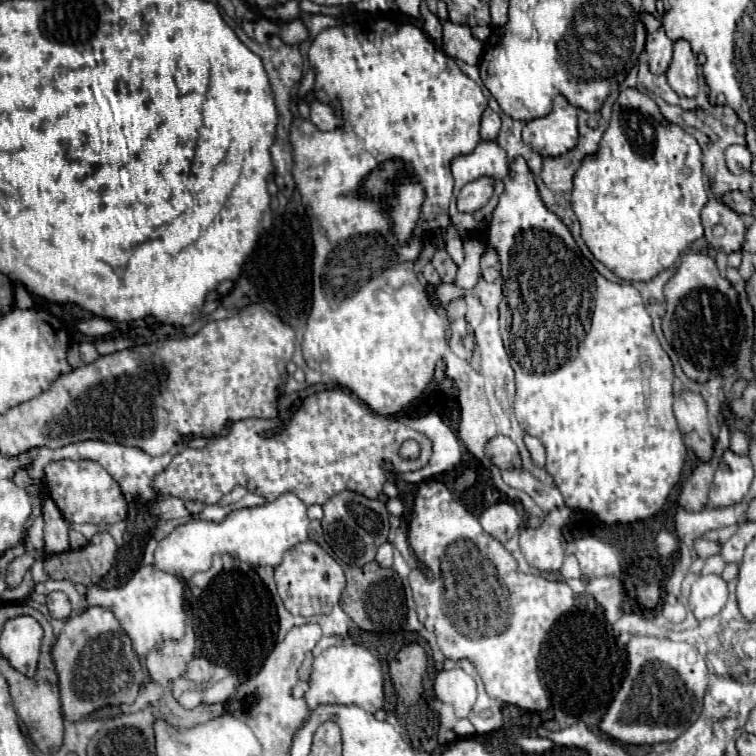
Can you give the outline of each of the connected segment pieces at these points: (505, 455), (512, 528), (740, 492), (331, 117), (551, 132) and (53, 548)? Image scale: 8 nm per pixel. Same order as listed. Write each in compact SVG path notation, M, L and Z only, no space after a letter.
M495 435L493 439L489 439L485 443L485 455L499 469L519 467L519 463L521 463L517 445L509 437L505 437L505 435Z
M497 503L497 505L491 505L489 509L485 509L479 521L481 521L481 527L489 535L493 535L497 541L505 543L507 539L511 539L517 533L521 517L517 515L517 511L511 503Z
M733 451L723 453L723 461L715 471L711 483L709 505L715 509L731 507L743 501L753 481L753 463L747 455L735 455Z
M321 101L311 103L311 121L323 131L331 131L341 125L341 117L335 115L335 111Z
M559 95L553 101L553 111L547 117L525 123L523 141L541 157L565 155L579 141L577 109Z
M43 497L41 503L41 511L43 511L43 553L45 557L51 553L61 553L69 549L69 537L67 537L67 523L63 519L63 515L59 513L59 509L55 507L55 503L49 497Z

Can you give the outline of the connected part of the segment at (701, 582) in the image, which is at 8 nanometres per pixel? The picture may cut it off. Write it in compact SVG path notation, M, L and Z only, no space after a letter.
M701 575L691 587L689 609L701 621L717 615L727 603L727 583L719 575Z

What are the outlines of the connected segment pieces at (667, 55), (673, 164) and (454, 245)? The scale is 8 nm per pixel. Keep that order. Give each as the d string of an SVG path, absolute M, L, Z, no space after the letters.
M643 13L643 23L645 23L645 29L647 29L645 53L647 53L649 69L653 73L665 73L669 63L671 63L673 41L665 35L665 29L663 29L659 17L655 17L651 13Z
M639 89L621 91L611 123L601 139L599 153L585 157L573 179L571 207L581 223L581 235L607 269L627 281L649 281L661 271L673 267L693 241L703 237L701 209L709 201L703 179L703 153L699 143L679 125L669 123L657 103Z
M452 223L446 229L445 245L451 259L460 267L464 260L463 241L457 235L455 226Z

